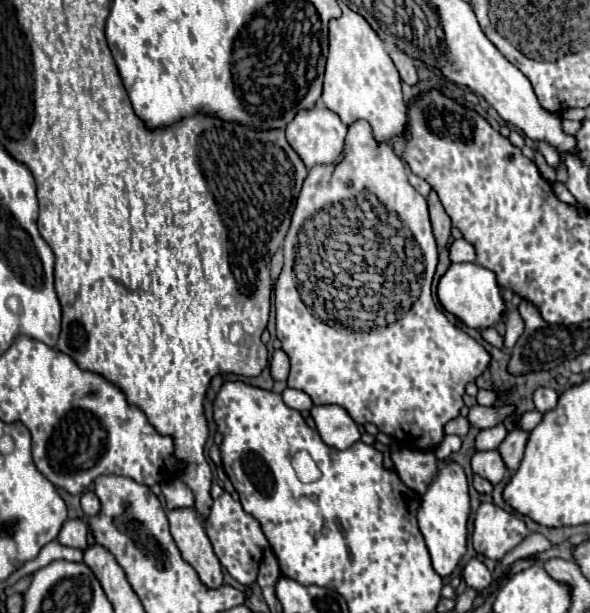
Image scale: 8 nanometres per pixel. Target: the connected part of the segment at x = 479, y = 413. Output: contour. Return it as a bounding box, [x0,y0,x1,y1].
[467,406,513,428]

